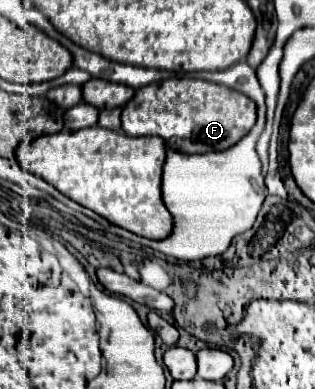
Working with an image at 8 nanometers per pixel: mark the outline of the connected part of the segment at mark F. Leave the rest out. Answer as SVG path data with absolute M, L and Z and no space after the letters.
M171 77L137 89L133 101L129 101L121 113L127 135L159 135L169 149L181 153L227 151L251 131L255 121L257 107L253 99L225 85L191 77Z

